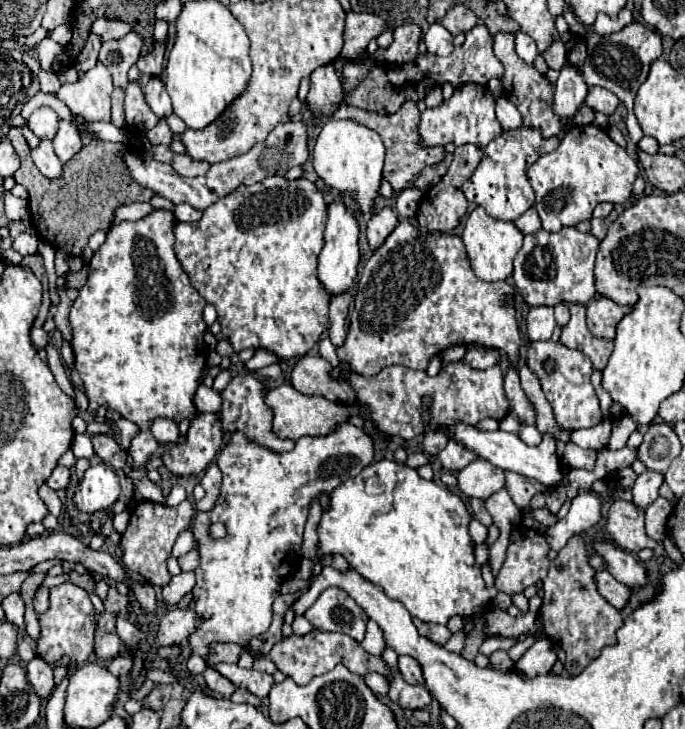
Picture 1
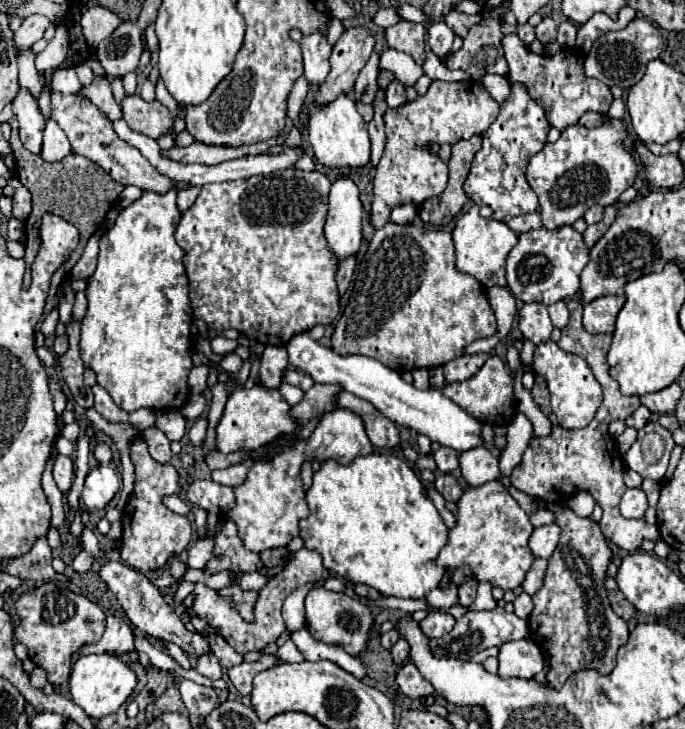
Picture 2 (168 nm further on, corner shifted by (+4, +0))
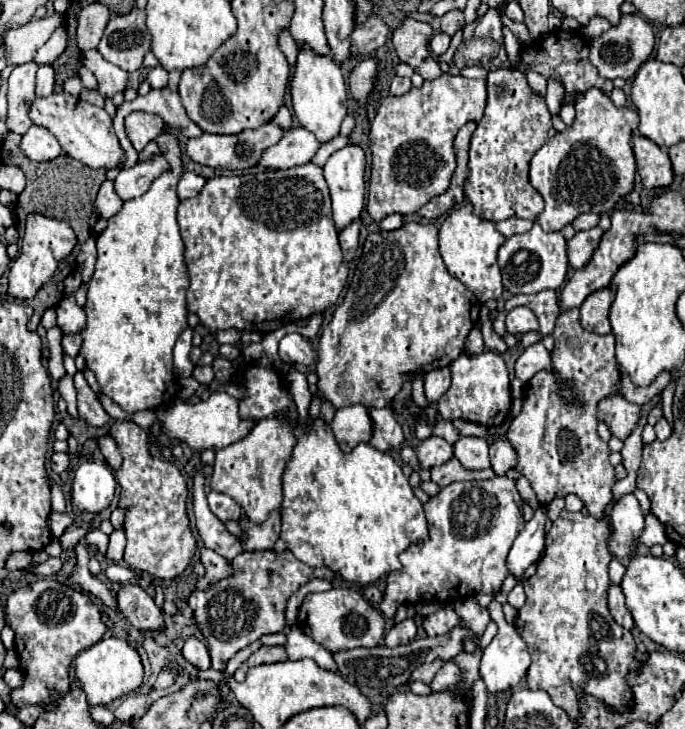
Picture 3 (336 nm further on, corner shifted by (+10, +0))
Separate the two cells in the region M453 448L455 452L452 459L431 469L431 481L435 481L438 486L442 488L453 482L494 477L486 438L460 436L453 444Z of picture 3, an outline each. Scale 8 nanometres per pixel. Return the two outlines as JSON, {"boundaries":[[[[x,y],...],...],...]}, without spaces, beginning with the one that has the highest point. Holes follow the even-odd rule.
{"boundaries":[[[[460,436],[453,444],[453,448],[455,448],[453,457],[459,459],[465,469],[483,470],[491,468],[489,444],[486,438]]],[[[452,457],[443,465],[431,469],[431,481],[435,481],[442,488],[453,482],[488,479],[494,477],[494,474],[495,472],[491,468],[483,470],[465,469],[459,459]]]]}

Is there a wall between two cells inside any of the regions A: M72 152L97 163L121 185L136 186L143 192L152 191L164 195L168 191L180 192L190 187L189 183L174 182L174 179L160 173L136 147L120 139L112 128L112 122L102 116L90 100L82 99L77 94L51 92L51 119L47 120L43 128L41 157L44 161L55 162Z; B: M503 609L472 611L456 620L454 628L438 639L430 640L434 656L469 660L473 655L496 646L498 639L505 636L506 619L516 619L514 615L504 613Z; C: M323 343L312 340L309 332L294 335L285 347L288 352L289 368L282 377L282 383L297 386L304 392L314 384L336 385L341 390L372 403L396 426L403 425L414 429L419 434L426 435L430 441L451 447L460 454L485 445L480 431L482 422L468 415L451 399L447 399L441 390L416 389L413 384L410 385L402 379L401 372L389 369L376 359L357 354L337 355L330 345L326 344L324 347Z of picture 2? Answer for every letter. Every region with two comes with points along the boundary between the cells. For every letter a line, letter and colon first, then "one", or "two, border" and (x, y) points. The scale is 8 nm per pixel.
A: two, border (51, 117), (65, 134), (72, 151)
B: one
C: two, border (289, 367), (302, 370), (315, 383)

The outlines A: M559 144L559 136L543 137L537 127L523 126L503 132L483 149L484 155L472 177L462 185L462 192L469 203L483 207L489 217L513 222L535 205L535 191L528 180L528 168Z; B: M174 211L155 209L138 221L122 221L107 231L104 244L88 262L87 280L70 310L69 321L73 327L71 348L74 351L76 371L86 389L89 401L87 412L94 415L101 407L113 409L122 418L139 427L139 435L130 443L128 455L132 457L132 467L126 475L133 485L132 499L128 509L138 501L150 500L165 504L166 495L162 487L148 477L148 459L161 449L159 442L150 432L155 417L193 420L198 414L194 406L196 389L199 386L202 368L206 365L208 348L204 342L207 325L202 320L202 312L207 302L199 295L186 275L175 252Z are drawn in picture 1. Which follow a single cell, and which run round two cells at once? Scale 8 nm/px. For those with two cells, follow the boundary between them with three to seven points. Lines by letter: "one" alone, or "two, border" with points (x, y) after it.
A: one
B: one

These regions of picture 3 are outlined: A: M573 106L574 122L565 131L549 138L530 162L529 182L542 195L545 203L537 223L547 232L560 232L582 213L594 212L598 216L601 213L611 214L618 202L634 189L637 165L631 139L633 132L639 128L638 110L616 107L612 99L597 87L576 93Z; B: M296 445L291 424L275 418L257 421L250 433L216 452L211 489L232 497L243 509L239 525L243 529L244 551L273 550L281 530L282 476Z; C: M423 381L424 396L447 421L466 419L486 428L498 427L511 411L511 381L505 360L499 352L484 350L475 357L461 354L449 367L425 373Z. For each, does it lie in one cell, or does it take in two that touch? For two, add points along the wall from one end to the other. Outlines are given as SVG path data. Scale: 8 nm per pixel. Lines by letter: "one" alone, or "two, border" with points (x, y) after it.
A: one
B: two, border (279, 508), (276, 508), (264, 522), (260, 523), (253, 522), (247, 516), (243, 516)
C: two, border (449, 367), (449, 386), (434, 405)

